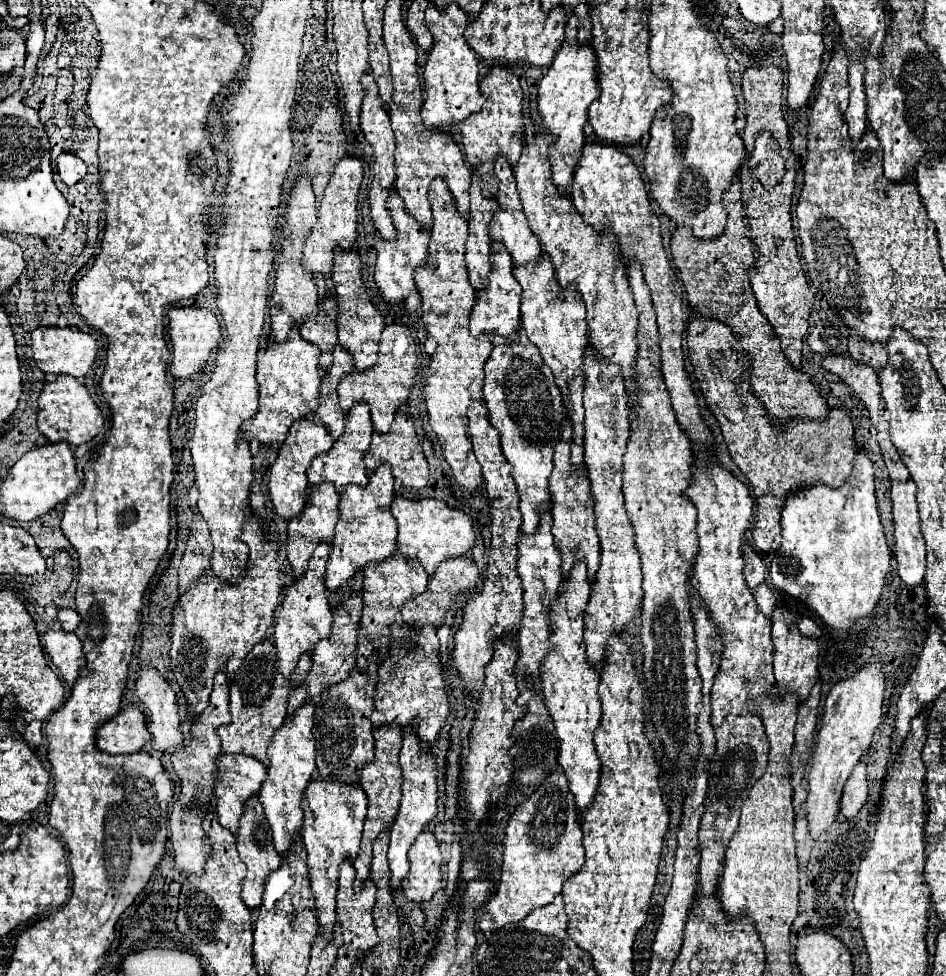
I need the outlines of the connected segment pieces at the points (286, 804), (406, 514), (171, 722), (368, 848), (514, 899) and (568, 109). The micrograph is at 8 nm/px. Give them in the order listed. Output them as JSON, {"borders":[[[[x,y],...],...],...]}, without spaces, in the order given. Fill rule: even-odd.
{"borders":[[[[303,705],[295,711],[295,715],[287,715],[281,729],[275,731],[275,739],[271,741],[267,755],[269,755],[269,769],[267,779],[261,787],[259,801],[263,805],[265,817],[273,831],[273,843],[281,857],[287,855],[295,837],[303,831],[303,793],[313,779],[315,771],[315,739],[313,739],[313,713],[315,705]]],[[[395,497],[391,503],[391,513],[399,523],[399,537],[397,547],[405,559],[419,559],[427,575],[433,575],[435,569],[453,557],[471,555],[475,547],[475,533],[471,525],[471,517],[463,511],[451,509],[441,501],[423,499],[423,501],[409,501],[403,497]]],[[[149,665],[139,669],[137,697],[149,713],[149,731],[153,735],[151,745],[155,751],[169,751],[183,743],[179,731],[177,697],[169,683]]],[[[393,723],[389,727],[381,727],[381,731],[375,731],[375,757],[361,771],[361,783],[359,785],[367,795],[369,807],[367,807],[367,819],[365,819],[365,827],[363,827],[361,853],[353,861],[353,867],[357,871],[357,877],[355,877],[355,883],[353,883],[355,891],[361,891],[365,887],[367,877],[369,877],[375,839],[379,837],[379,833],[387,831],[397,817],[397,807],[399,807],[399,799],[401,799],[401,765],[399,765],[401,743],[403,743],[403,729],[393,725]]],[[[559,769],[553,773],[553,779],[545,783],[545,787],[537,789],[511,815],[503,841],[505,851],[499,887],[479,917],[479,929],[483,933],[499,931],[507,923],[521,921],[533,909],[553,903],[553,899],[561,893],[563,883],[571,875],[579,873],[585,863],[581,837],[583,833],[579,827],[573,793],[569,791],[565,773]]],[[[575,17],[567,21],[565,35],[567,39],[563,47],[557,51],[553,65],[547,69],[545,77],[541,79],[539,95],[537,95],[537,103],[539,103],[537,109],[543,119],[545,131],[549,131],[551,135],[557,135],[557,141],[549,149],[549,155],[551,155],[549,161],[553,167],[553,181],[561,197],[569,195],[569,189],[575,177],[575,169],[577,169],[577,161],[581,159],[581,151],[585,145],[583,127],[587,123],[587,107],[599,95],[597,85],[595,85],[595,71],[597,71],[595,55],[589,45],[581,45],[577,41],[577,19]]]]}

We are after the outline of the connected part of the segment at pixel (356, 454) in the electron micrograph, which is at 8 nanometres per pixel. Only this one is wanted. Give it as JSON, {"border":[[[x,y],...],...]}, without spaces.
{"border":[[[355,405],[349,413],[347,413],[347,425],[345,425],[345,435],[333,443],[333,447],[313,459],[311,467],[309,467],[309,485],[317,487],[321,483],[333,483],[337,493],[343,493],[347,485],[355,483],[355,485],[367,485],[369,477],[367,477],[367,469],[363,465],[363,455],[369,449],[371,443],[371,435],[373,435],[373,425],[371,425],[371,417],[369,417],[369,407],[367,405]]]}

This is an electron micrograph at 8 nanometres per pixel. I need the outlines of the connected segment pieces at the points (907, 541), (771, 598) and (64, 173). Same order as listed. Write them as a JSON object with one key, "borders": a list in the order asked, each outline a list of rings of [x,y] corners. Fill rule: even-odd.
{"borders":[[[[909,479],[905,483],[893,483],[891,487],[893,499],[893,523],[895,523],[895,559],[897,559],[897,573],[905,585],[919,585],[925,573],[925,539],[921,535],[921,519],[917,511],[917,487]]],[[[763,583],[757,589],[753,589],[753,597],[755,597],[759,609],[763,611],[763,615],[767,615],[767,619],[771,619],[771,613],[775,609],[775,595],[771,593],[771,589]]],[[[61,153],[57,157],[57,173],[67,187],[73,187],[87,173],[87,165],[73,153]]]]}

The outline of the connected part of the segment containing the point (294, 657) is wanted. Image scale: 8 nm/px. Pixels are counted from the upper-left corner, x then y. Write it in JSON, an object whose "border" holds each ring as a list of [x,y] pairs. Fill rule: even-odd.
{"border":[[[327,543],[319,545],[311,559],[309,559],[309,567],[307,573],[301,577],[301,581],[295,581],[287,591],[285,591],[285,599],[281,605],[281,611],[277,615],[277,623],[275,623],[275,647],[277,647],[277,665],[279,665],[279,673],[283,677],[289,677],[297,665],[297,661],[301,659],[301,655],[307,655],[313,651],[313,647],[317,645],[317,641],[321,641],[325,635],[331,633],[333,627],[333,613],[327,601],[327,591],[325,591],[325,565],[329,559],[331,547]]]}

